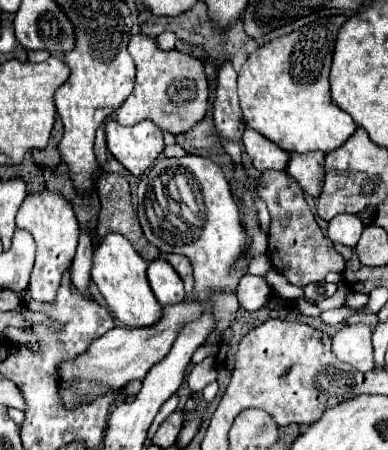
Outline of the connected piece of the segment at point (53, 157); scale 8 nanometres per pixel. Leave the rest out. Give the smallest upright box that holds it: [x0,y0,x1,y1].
[33,140,61,168]

